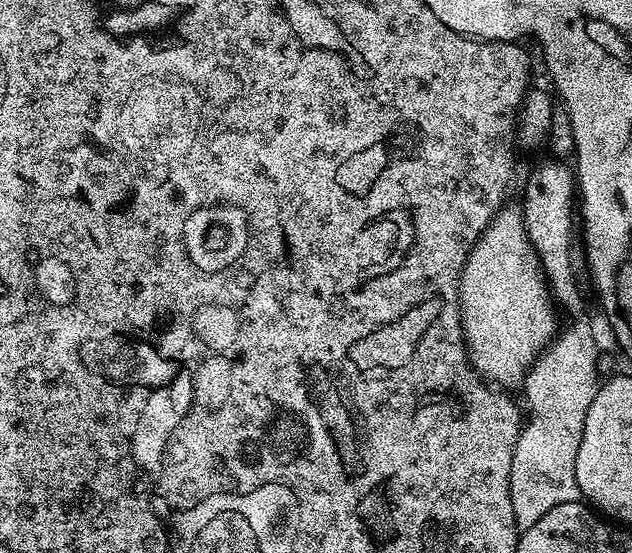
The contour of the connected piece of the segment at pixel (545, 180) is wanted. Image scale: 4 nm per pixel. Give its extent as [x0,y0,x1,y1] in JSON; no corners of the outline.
[509,161,601,531]

